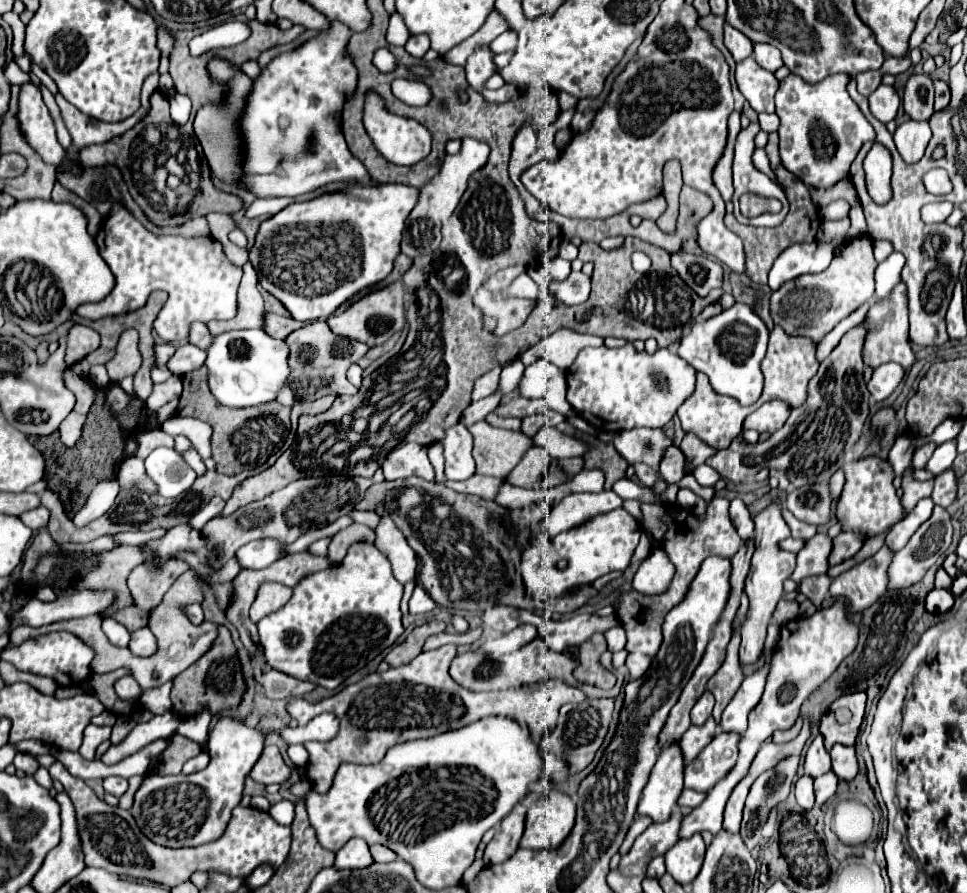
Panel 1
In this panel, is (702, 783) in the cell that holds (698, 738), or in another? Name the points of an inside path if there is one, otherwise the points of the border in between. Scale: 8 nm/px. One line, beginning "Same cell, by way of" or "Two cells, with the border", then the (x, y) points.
Two cells, with the border (685, 763), (695, 760), (698, 754), (710, 744), (719, 730)

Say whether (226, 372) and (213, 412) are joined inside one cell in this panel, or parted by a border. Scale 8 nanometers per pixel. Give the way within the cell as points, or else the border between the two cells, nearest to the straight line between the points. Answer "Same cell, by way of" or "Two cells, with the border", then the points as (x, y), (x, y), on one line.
Two cells, with the border (205, 365), (207, 366), (208, 386), (215, 399), (222, 406), (251, 408), (276, 401)

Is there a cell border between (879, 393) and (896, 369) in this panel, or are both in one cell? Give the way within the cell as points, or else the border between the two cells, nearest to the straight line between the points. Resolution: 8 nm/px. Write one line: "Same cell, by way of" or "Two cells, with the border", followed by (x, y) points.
Same cell, by way of (880, 394)

